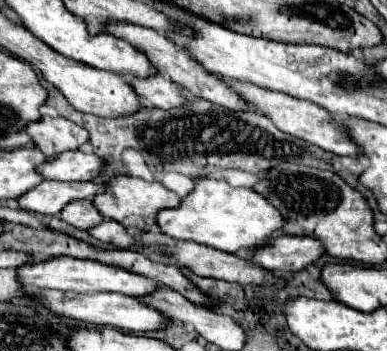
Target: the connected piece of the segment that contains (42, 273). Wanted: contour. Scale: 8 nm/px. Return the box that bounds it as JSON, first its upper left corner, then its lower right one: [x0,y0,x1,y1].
[17,256,161,296]

